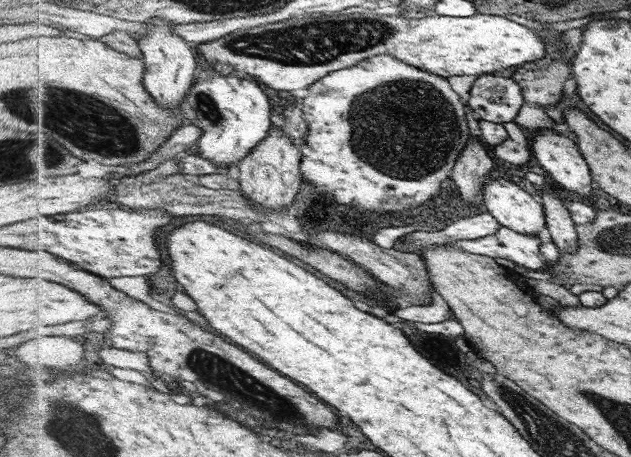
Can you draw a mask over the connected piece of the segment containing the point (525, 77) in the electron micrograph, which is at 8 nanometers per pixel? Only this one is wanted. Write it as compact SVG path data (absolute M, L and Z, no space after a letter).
M551 29L546 31L541 38L546 42L547 54L542 59L524 65L518 65L516 71L514 71L514 75L509 76L520 86L525 102L544 107L550 104L558 104L562 100L564 82L572 76L570 74L570 68L572 68L572 52L564 46L563 41L560 41L562 34L563 32Z

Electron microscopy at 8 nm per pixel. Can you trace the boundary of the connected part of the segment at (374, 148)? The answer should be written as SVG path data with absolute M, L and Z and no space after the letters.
M390 54L370 56L369 59L362 60L361 63L354 64L353 67L330 72L310 86L308 96L298 102L302 104L301 109L304 112L306 124L308 124L308 131L303 136L306 142L300 146L301 176L305 178L307 183L318 188L320 192L332 196L334 202L346 204L346 206L354 208L356 212L364 214L380 214L380 216L391 214L395 216L397 212L402 213L403 210L415 210L420 206L423 207L426 200L437 199L443 188L444 178L450 176L450 170L453 170L470 140L464 104L458 100L458 94L450 88L450 84L444 80L444 77L434 76L433 73L426 72L425 69L414 68L413 65L406 64L405 61L398 60L397 57L390 56Z

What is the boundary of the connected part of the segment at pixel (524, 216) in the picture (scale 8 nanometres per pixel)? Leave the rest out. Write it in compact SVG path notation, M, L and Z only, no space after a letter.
M491 177L485 185L483 202L487 212L502 227L546 238L545 209L520 186L507 179Z

